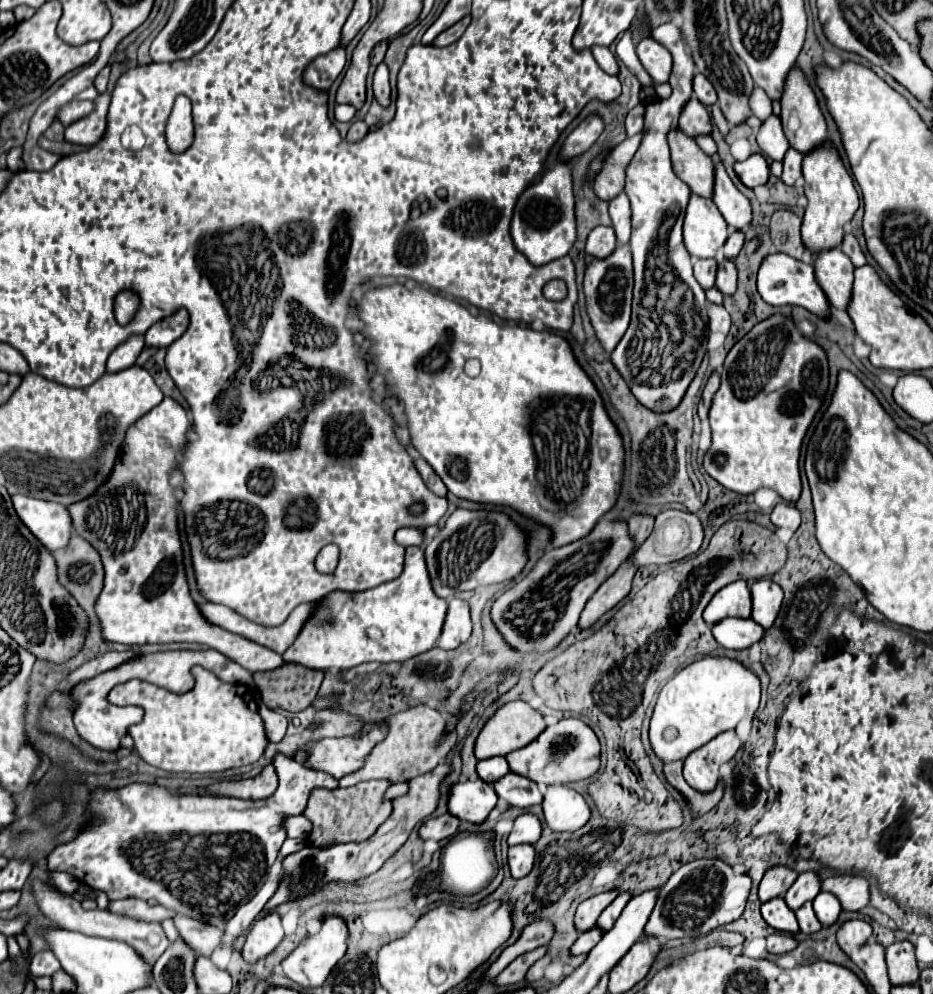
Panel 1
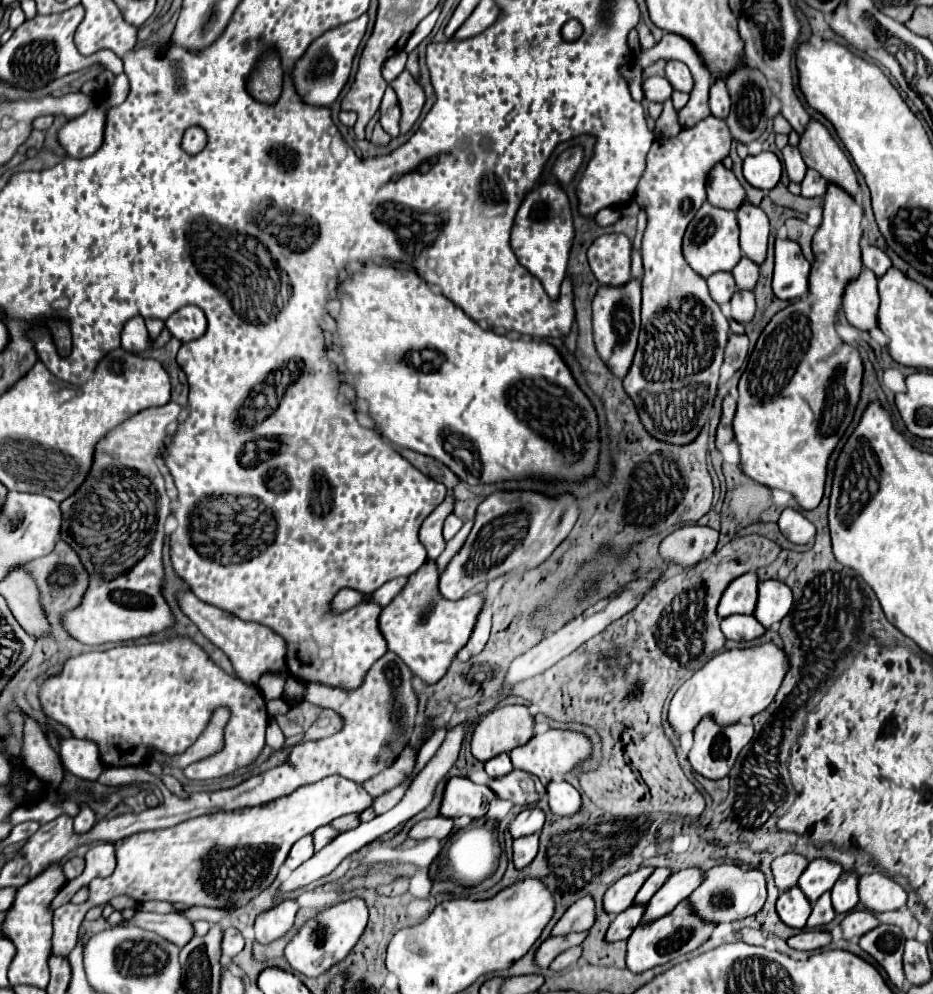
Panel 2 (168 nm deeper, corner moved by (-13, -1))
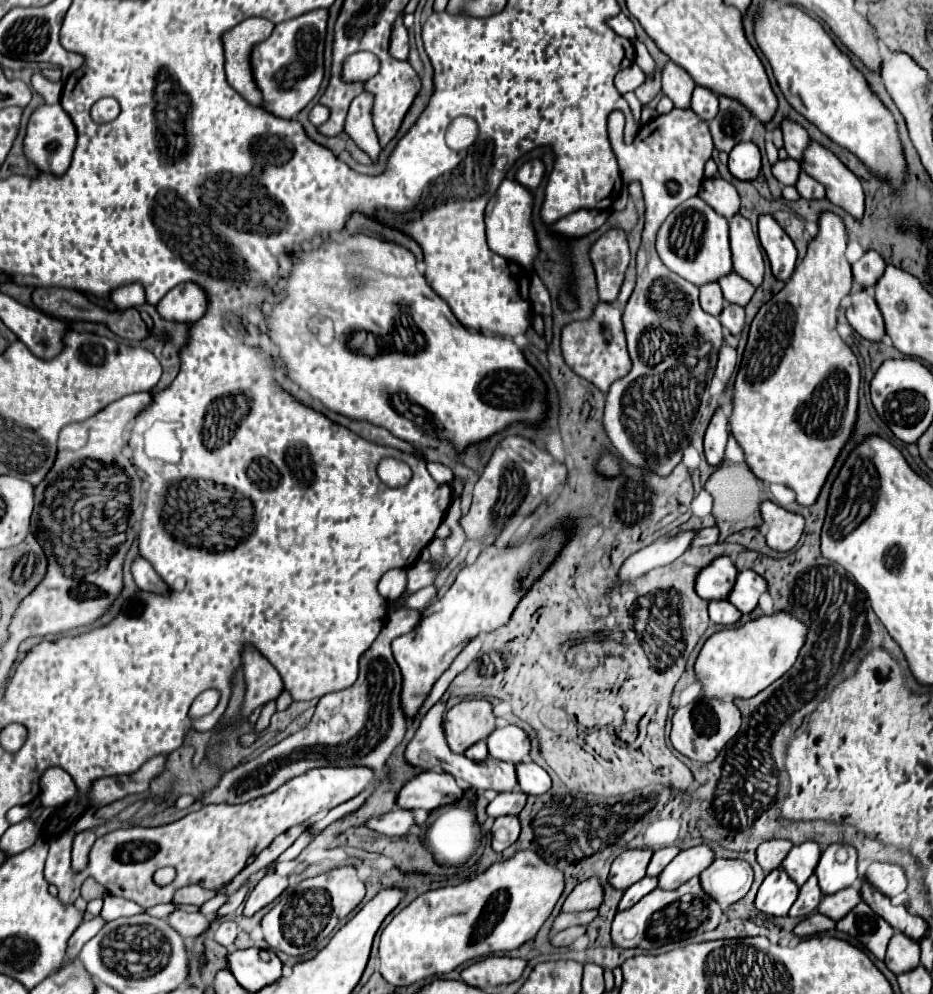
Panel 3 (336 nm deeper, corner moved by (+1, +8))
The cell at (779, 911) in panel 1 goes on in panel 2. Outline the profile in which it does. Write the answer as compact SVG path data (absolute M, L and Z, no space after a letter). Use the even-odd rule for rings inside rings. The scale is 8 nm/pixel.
M795 886L795 888L791 888L779 896L777 914L791 928L805 928L807 918L811 914L811 902Z

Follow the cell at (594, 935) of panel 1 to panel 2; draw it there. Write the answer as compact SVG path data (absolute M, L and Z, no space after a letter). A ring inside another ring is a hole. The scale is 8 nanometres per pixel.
M631 906L631 908L623 910L621 914L617 914L615 920L611 922L611 926L607 928L605 942L627 940L631 936L631 932L637 928L637 924L639 924L639 920L643 916L643 908L645 906Z

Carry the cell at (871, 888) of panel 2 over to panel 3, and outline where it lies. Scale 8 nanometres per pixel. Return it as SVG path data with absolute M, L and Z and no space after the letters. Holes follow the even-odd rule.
M873 863L865 871L865 879L869 879L869 883L873 881L873 887L877 887L887 897L897 897L907 889L905 871L897 863Z

